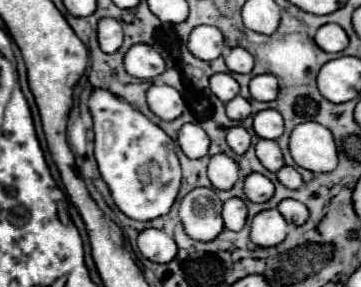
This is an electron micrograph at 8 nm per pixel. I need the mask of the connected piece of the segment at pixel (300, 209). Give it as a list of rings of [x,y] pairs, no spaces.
[[[281,200],[277,210],[283,214],[283,218],[289,222],[289,224],[295,224],[295,226],[301,226],[305,224],[307,216],[309,216],[309,210],[305,204],[297,202],[297,200]]]

